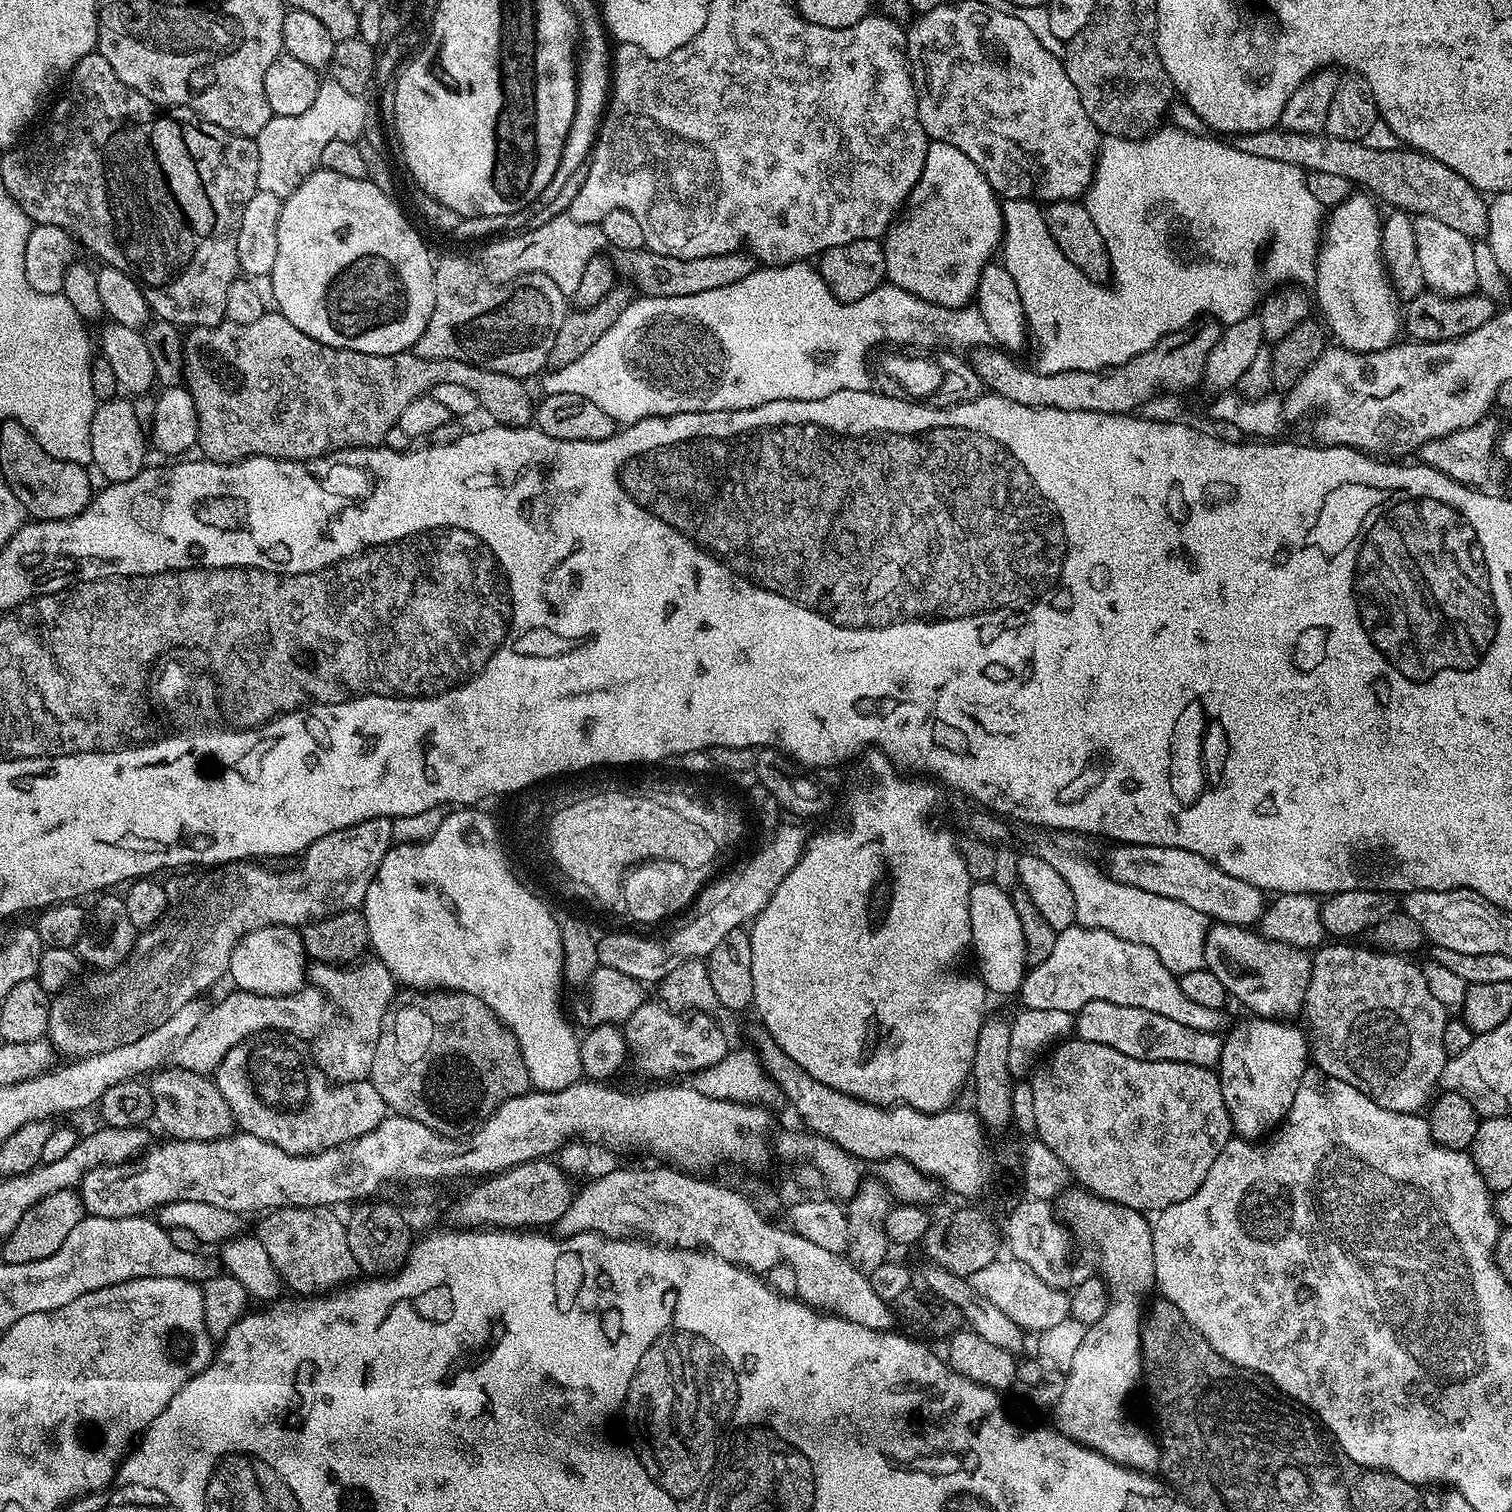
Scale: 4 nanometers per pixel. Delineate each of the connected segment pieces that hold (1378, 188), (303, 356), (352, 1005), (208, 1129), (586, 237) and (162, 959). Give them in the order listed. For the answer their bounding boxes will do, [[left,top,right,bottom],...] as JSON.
[[1230,127,1489,238],[183,310,534,464],[306,958,398,1084],[148,1066,236,1141],[482,214,606,294],[46,816,393,1058]]

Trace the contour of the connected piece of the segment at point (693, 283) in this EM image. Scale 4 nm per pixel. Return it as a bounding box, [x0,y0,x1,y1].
[614,250,758,298]

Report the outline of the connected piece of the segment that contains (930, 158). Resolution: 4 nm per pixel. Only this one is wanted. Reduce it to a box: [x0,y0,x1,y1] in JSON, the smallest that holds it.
[882,141,1006,308]

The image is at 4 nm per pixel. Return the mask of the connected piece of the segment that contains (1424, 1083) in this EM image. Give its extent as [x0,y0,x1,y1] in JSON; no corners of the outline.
[1302,942,1450,1113]

